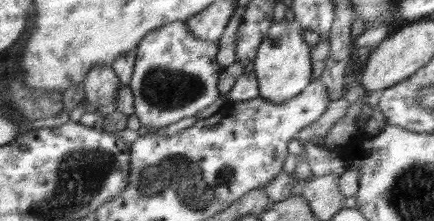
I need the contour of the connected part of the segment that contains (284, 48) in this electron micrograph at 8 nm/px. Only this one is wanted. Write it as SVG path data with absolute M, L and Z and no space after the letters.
M283 18L279 22L273 22L253 63L253 74L259 83L259 97L269 99L273 103L281 103L304 92L313 81L311 49L303 40L302 28L296 21Z

